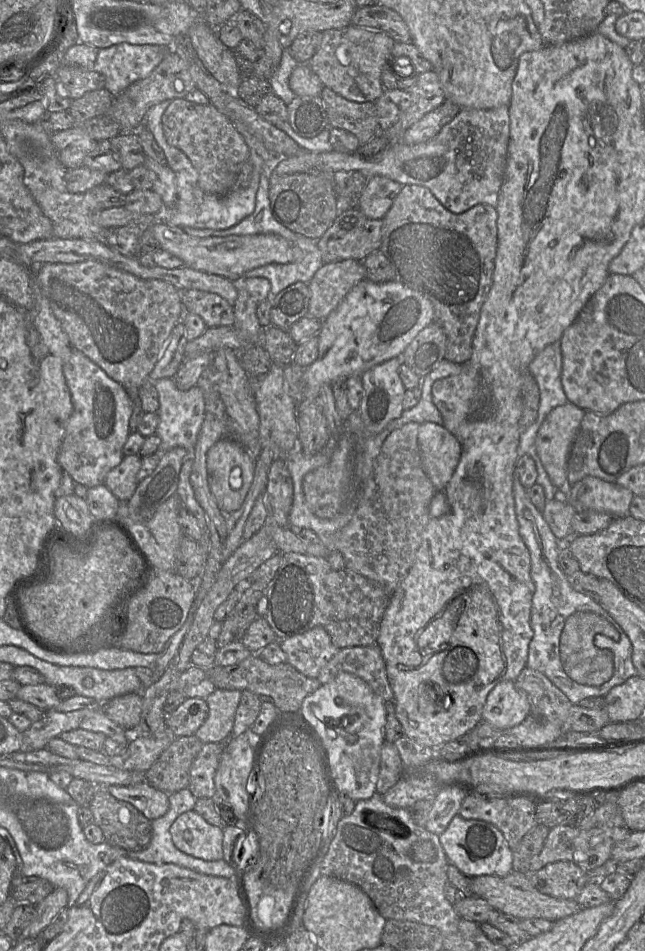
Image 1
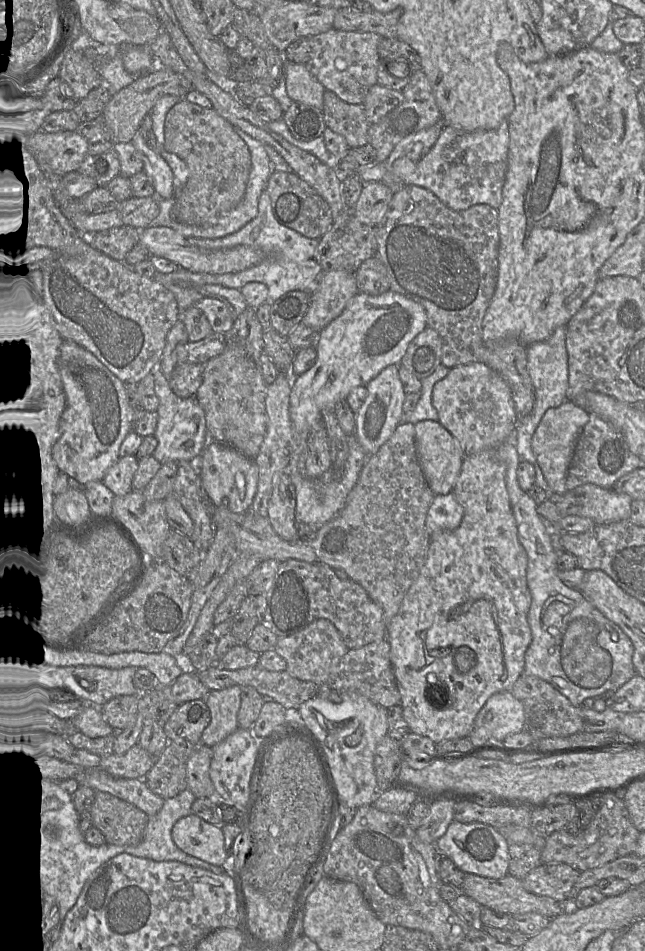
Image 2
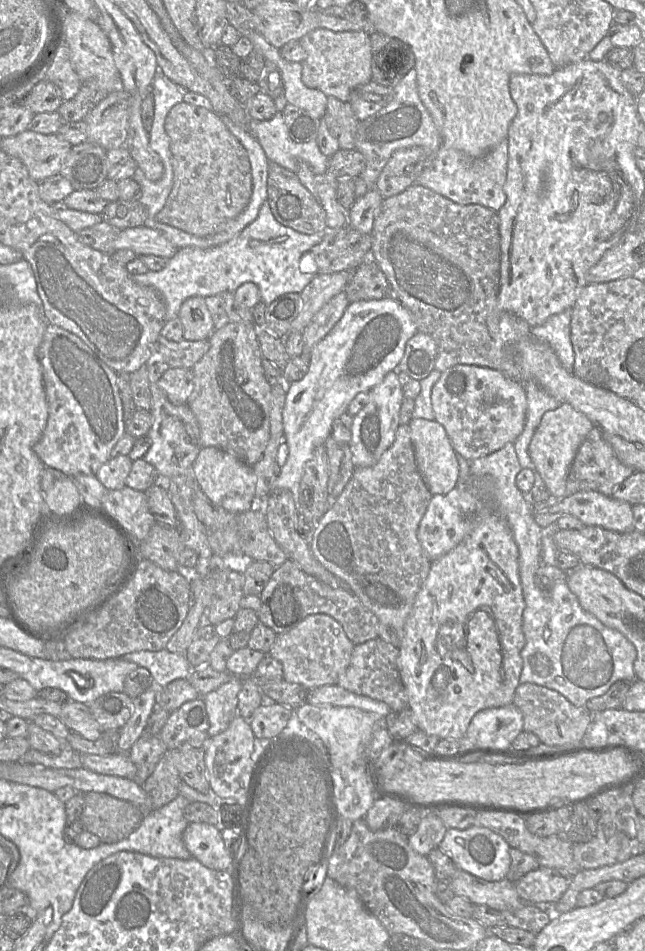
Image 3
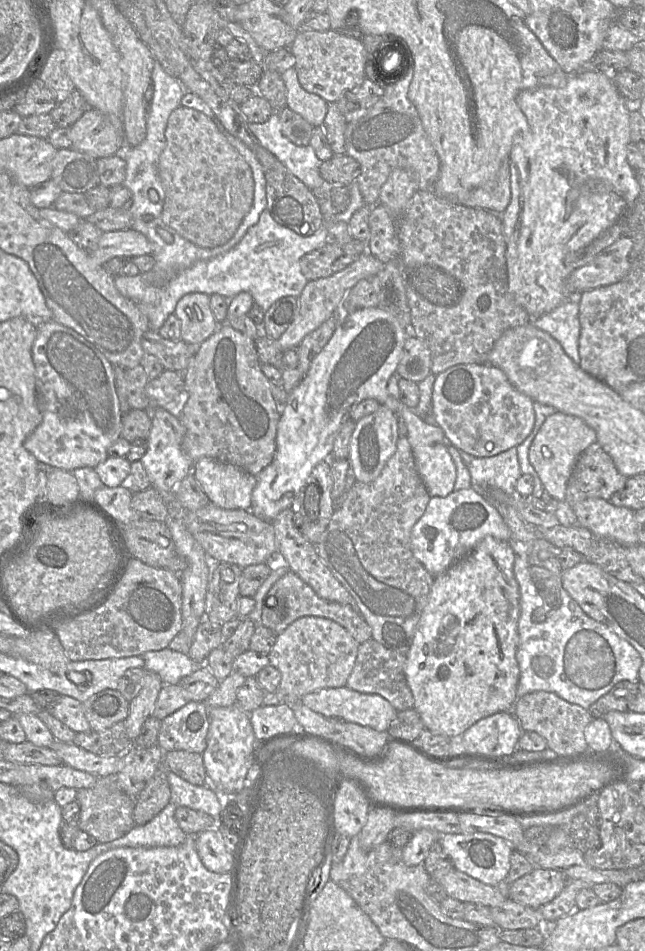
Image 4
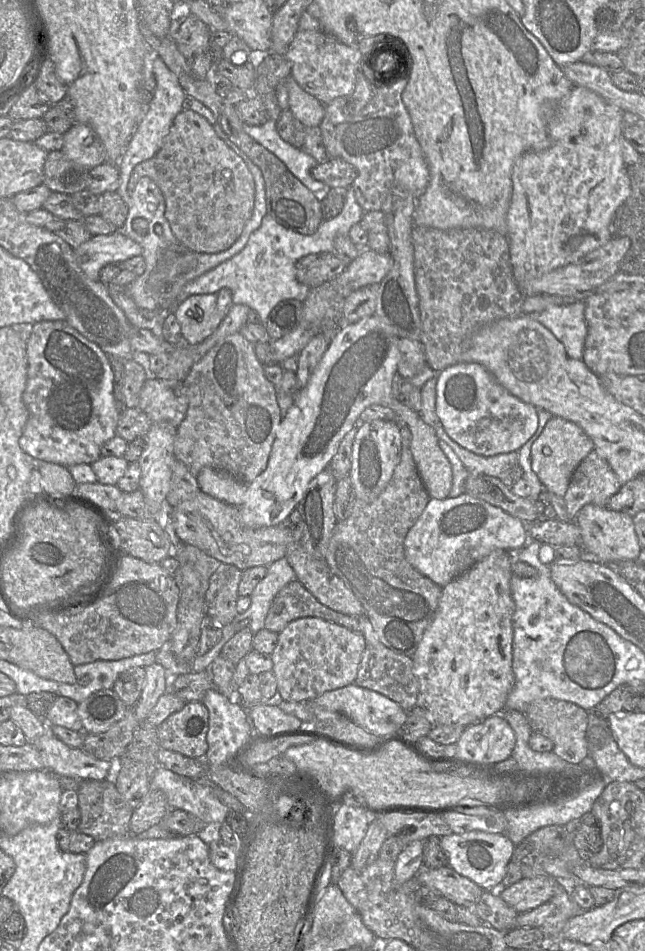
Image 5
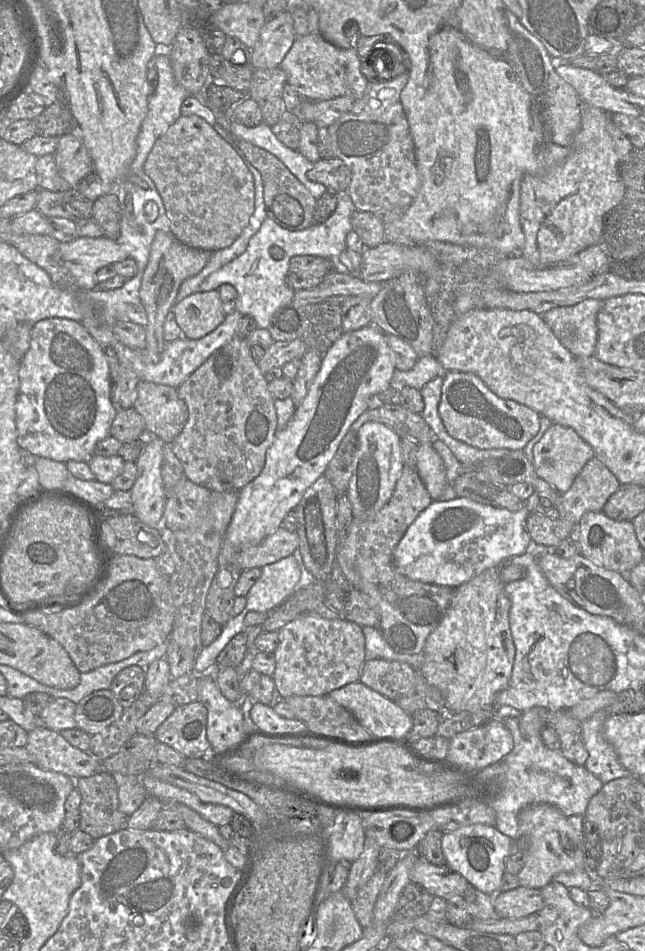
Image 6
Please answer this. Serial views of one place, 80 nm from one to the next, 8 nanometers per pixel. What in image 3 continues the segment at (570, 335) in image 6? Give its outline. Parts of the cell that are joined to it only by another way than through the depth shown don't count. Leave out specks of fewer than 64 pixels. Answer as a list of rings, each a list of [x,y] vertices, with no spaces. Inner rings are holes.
[[[572,309],[550,316],[543,324],[530,327],[533,338],[547,342],[557,355],[561,365],[572,373],[575,355],[570,337]]]

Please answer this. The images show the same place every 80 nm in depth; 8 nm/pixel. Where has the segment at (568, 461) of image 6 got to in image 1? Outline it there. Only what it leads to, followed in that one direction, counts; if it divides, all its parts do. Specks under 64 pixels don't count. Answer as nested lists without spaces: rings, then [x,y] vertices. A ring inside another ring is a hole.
[[[568,401],[547,414],[536,434],[537,454],[550,481],[567,495],[568,459],[585,412]]]

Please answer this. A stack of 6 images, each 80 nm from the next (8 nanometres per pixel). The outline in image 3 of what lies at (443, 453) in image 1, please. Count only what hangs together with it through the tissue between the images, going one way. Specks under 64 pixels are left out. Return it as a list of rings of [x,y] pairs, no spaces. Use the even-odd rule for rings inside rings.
[[[412,418],[409,422],[411,441],[419,473],[432,495],[446,495],[456,486],[459,479],[459,464],[449,437],[436,420]]]

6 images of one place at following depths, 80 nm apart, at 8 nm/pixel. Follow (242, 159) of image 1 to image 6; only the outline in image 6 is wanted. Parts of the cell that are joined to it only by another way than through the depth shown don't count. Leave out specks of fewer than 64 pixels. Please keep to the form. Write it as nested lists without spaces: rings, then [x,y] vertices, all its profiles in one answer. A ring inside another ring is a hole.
[[[181,115],[158,138],[143,168],[162,198],[171,233],[190,247],[214,252],[230,246],[254,212],[251,172],[235,149],[199,116]]]

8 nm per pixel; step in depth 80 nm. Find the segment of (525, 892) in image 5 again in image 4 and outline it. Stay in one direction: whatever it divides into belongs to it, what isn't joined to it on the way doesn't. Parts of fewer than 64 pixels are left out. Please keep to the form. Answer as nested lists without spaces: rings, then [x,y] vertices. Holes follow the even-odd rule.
[[[535,867],[507,888],[508,898],[538,909],[552,901],[567,885],[568,878],[559,871]]]

